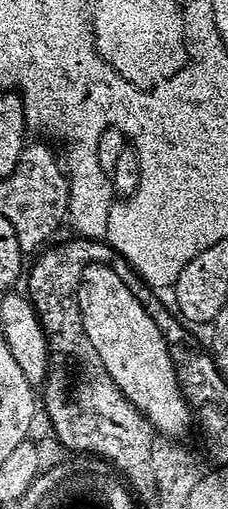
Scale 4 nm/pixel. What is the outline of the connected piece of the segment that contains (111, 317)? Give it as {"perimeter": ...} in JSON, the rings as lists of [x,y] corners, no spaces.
{"perimeter":[[[95,262],[85,268],[76,295],[82,312],[82,328],[86,328],[94,352],[98,352],[106,372],[110,372],[110,380],[118,384],[126,400],[148,419],[157,435],[169,434],[169,439],[179,439],[179,434],[186,433],[194,421],[194,414],[180,389],[170,342],[160,331],[161,323],[152,318],[142,302],[122,284],[114,268],[106,264]]]}

